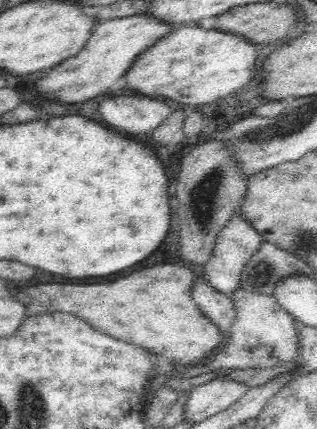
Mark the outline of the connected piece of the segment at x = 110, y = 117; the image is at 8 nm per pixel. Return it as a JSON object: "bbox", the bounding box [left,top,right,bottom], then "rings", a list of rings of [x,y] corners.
{"bbox":[99,97,171,138],"rings":[[[115,97],[99,103],[99,115],[109,127],[145,138],[171,112],[160,99],[149,97]]]}

